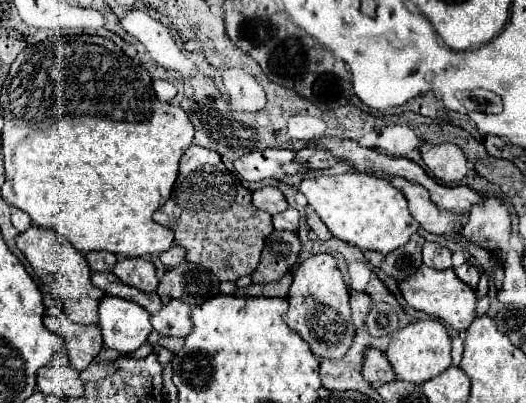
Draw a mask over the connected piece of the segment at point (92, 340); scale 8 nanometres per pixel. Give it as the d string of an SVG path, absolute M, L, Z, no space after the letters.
M61 312L57 316L45 316L45 326L63 340L69 362L75 370L85 370L103 350L103 340L97 324L79 326Z

